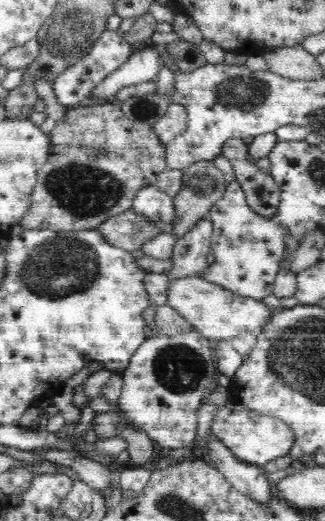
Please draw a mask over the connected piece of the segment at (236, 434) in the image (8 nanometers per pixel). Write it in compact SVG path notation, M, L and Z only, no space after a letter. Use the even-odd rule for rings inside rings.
M224 405L218 411L211 433L226 446L238 460L263 466L272 460L287 456L294 445L294 430L273 415L260 415L248 409L236 409L238 405Z

